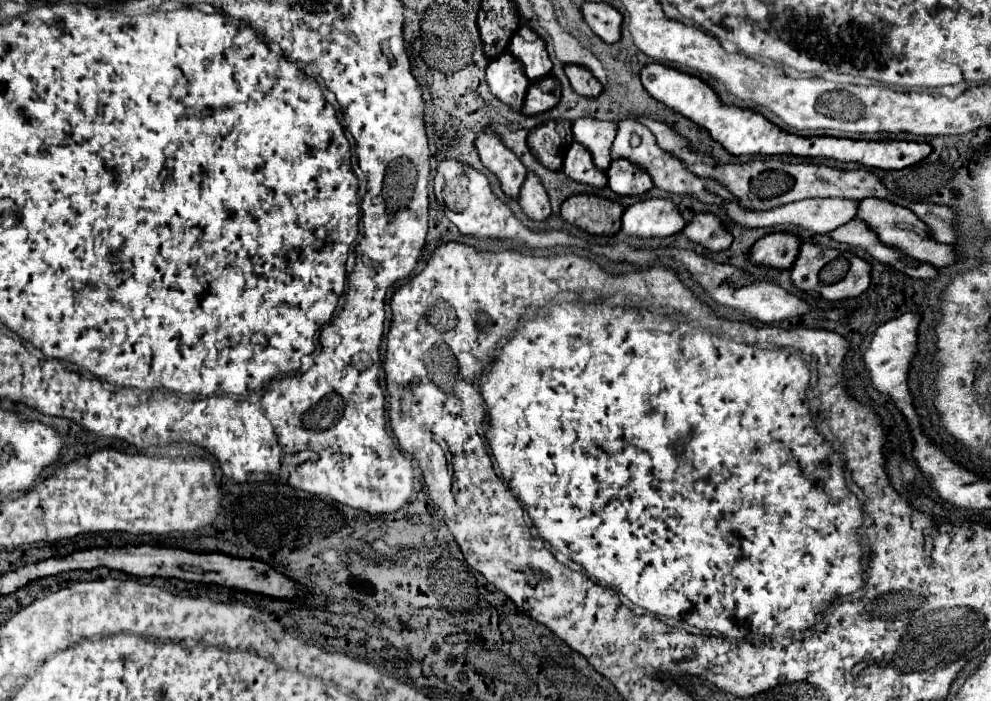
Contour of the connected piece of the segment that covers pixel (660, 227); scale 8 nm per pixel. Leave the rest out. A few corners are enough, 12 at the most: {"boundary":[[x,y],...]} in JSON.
{"boundary":[[646,198],[622,216],[622,232],[670,236],[686,226],[670,198]]}

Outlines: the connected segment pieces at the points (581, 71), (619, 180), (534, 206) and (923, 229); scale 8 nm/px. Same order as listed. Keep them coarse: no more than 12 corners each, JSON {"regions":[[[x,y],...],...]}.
{"regions":[[[566,64],[564,72],[578,94],[598,96],[602,84],[590,70]],[[612,160],[608,186],[622,196],[640,196],[654,186],[642,166]],[[526,174],[518,202],[532,220],[550,216],[548,192]],[[882,198],[860,202],[862,218],[886,246],[950,266],[958,252],[932,238],[912,210]]]}

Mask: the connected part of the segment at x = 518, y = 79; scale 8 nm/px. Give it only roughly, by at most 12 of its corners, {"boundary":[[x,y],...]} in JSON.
{"boundary":[[508,50],[488,64],[492,94],[522,108],[530,80]]}

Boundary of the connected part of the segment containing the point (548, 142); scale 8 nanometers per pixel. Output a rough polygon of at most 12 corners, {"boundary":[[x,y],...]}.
{"boundary":[[550,120],[528,136],[532,154],[560,170],[574,142],[570,120]]}

